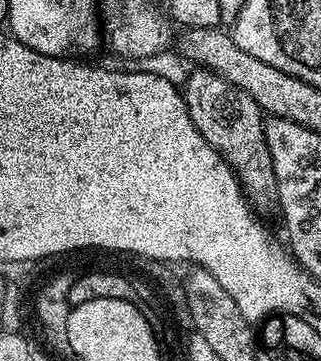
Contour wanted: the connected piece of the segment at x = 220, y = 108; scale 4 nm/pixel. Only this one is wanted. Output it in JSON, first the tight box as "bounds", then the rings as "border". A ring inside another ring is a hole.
{"bounds":[181,67,278,213],"border":[[[195,67],[187,75],[181,94],[204,142],[208,142],[208,146],[212,146],[234,169],[234,177],[251,209],[259,213],[268,211],[270,207],[273,209],[278,199],[276,170],[272,170],[272,154],[268,154],[264,113],[256,101],[244,94],[244,90],[232,86],[232,82],[224,82],[224,78],[211,68]]]}

